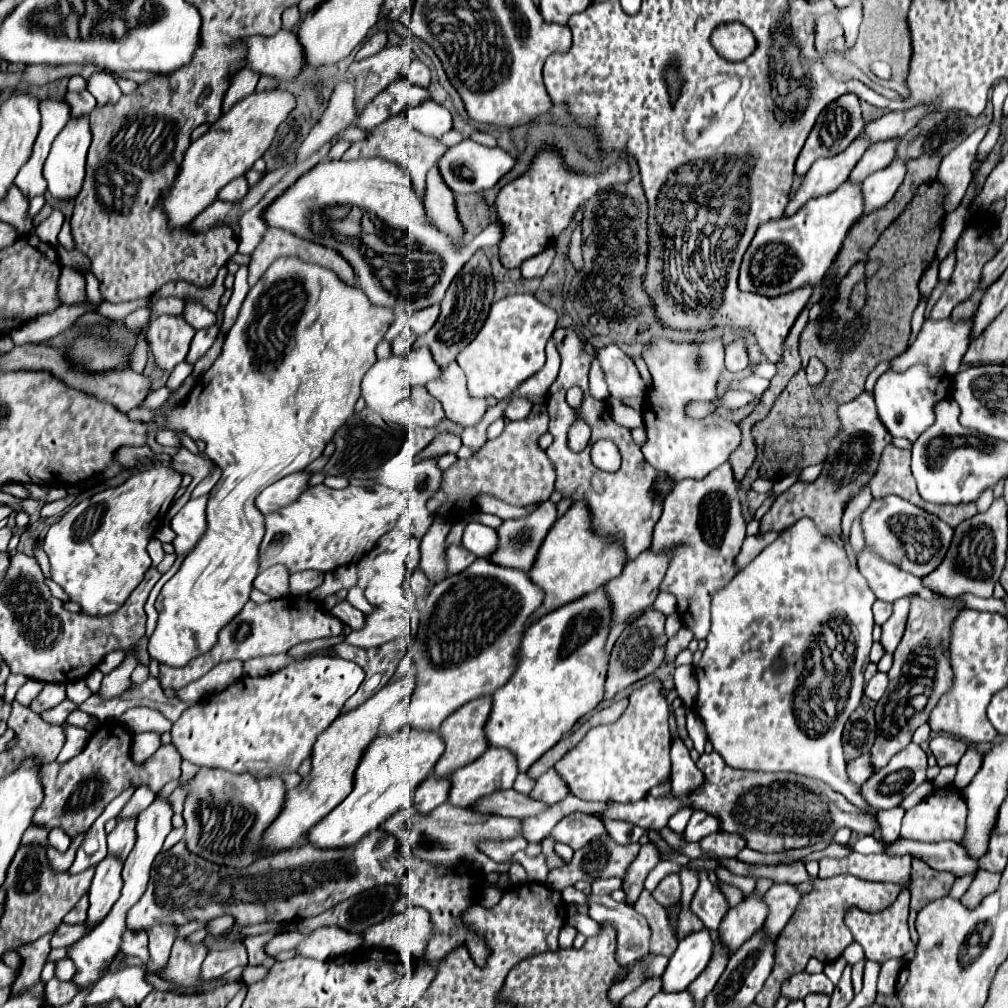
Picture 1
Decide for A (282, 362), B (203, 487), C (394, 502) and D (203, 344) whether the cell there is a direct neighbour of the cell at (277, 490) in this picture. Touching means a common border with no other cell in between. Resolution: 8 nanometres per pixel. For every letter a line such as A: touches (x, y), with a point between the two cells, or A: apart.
A: touches (268, 486)
B: apart
C: touches (285, 505)
D: apart

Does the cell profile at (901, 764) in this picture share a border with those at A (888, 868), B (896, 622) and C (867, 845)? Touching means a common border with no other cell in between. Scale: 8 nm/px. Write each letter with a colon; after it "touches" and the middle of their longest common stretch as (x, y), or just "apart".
A: apart
B: apart
C: apart

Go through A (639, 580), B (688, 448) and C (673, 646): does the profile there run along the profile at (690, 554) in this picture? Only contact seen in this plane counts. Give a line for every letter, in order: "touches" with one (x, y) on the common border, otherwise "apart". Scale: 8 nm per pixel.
A: touches (667, 565)
B: touches (704, 476)
C: touches (690, 629)

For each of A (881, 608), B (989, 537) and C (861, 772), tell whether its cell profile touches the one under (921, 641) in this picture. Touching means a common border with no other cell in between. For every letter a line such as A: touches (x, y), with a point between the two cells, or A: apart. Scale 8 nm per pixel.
A: apart
B: touches (953, 596)
C: touches (871, 762)

